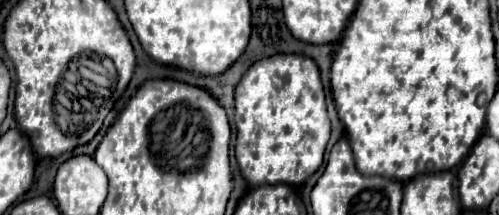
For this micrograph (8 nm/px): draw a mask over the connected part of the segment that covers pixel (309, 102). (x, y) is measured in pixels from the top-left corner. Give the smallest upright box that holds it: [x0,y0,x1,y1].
[236,55,330,187]

